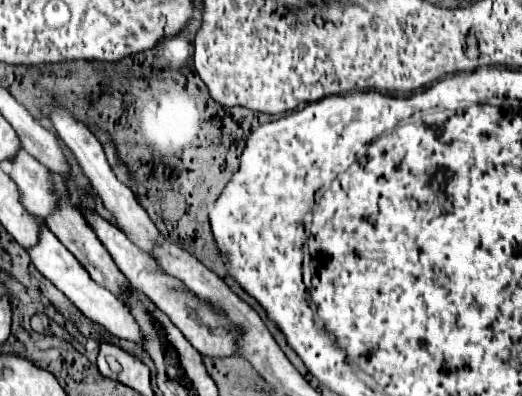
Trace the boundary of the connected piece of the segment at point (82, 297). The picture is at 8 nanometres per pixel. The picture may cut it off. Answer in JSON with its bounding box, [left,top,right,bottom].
[28,226,144,342]

